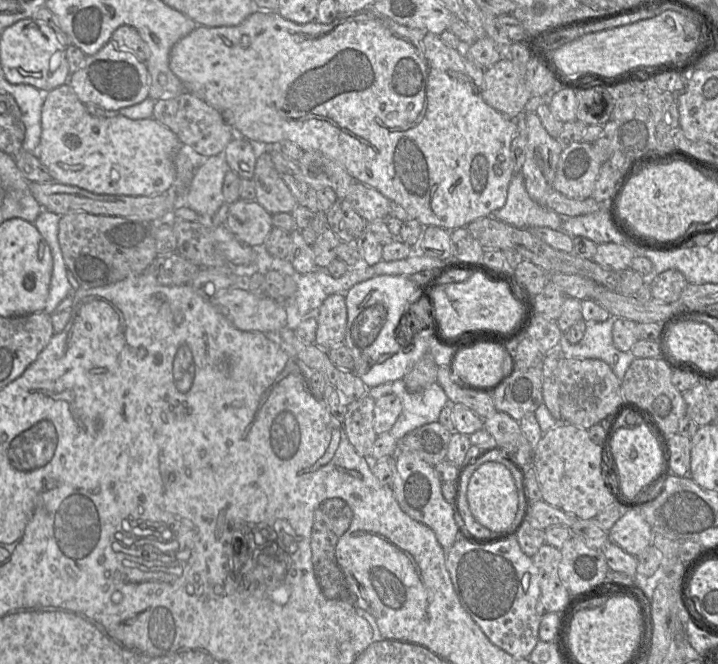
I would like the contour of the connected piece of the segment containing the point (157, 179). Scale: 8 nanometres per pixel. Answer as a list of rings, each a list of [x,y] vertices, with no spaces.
[[[67,82],[46,93],[41,126],[40,144],[32,153],[58,183],[77,186],[94,194],[127,196],[160,195],[175,183],[174,155],[182,143],[153,117],[93,116]]]

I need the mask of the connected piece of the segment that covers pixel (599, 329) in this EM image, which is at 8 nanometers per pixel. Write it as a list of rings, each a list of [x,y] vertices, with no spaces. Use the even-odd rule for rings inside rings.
[[[610,315],[603,322],[587,322],[583,338],[575,344],[570,343],[562,333],[558,353],[566,358],[602,360],[621,381],[635,357],[631,351],[622,352],[614,344],[612,330],[616,318],[622,317]]]

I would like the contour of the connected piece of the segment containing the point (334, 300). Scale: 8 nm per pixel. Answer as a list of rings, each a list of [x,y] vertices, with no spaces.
[[[337,293],[327,297],[318,311],[315,344],[329,351],[344,344],[347,326],[345,294]]]

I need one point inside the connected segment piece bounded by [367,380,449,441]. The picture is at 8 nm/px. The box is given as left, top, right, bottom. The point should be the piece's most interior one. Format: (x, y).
(420, 408)

